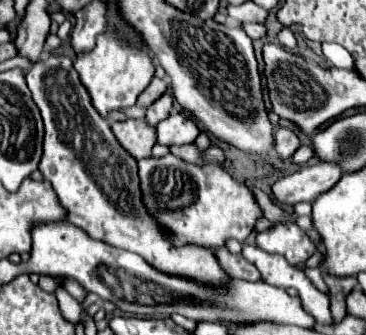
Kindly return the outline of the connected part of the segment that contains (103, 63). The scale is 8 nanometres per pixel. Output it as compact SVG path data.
M118 32L100 34L96 38L96 46L90 52L82 52L76 56L74 68L80 74L80 80L86 90L90 90L92 102L102 116L106 116L110 110L132 106L154 76L154 64L146 48L130 44Z

